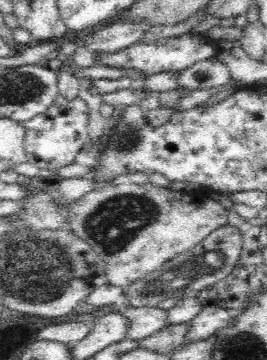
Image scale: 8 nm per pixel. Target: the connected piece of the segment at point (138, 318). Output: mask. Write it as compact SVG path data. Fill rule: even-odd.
M149 306L124 308L122 313L125 314L127 321L129 321L127 339L143 340L143 338L159 332L159 329L169 326L167 325L167 311Z

